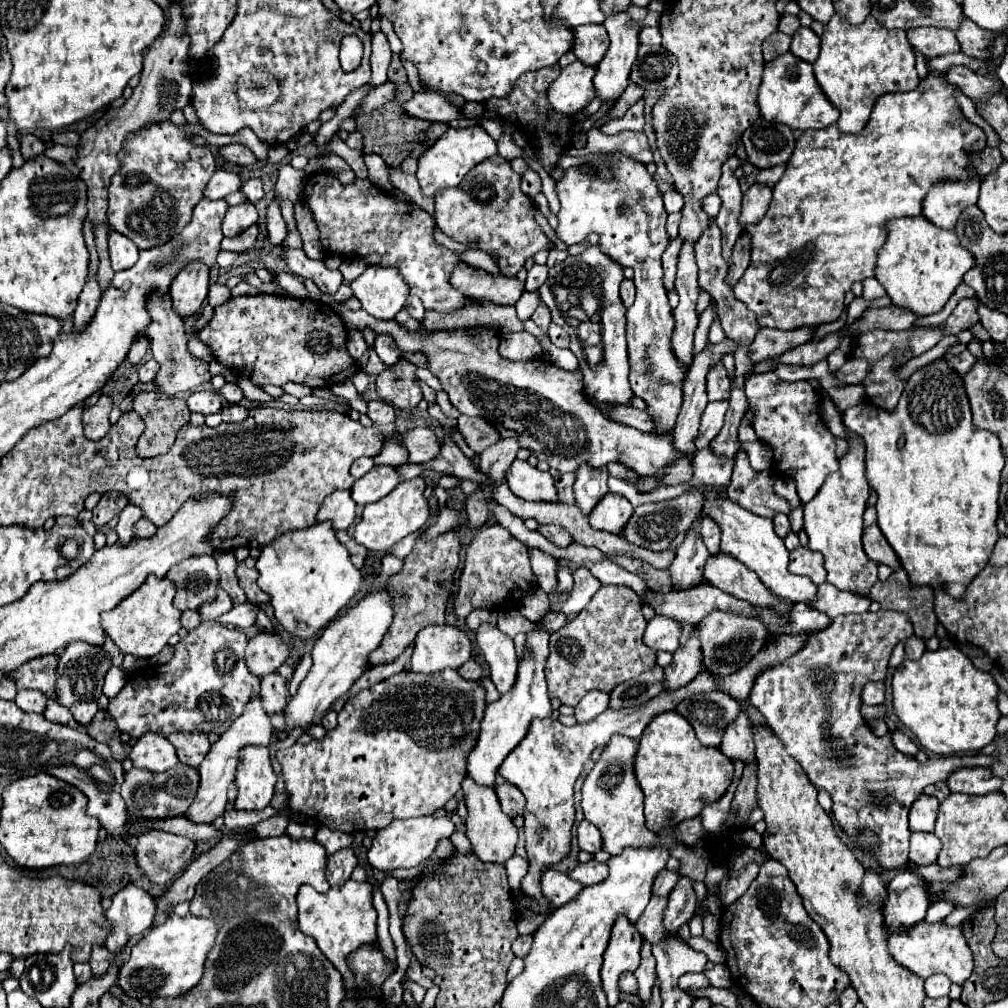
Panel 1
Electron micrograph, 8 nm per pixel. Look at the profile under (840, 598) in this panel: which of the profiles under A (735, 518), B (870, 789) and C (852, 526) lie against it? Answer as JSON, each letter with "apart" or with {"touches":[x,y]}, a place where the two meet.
{"A":{"touches":[816,595]},"B":{"touches":[850,613]},"C":{"touches":[846,589]}}

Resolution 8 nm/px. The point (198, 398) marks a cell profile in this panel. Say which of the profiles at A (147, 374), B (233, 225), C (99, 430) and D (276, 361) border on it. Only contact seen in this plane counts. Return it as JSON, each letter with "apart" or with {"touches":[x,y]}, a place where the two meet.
{"A":"apart","B":"apart","C":"apart","D":"apart"}

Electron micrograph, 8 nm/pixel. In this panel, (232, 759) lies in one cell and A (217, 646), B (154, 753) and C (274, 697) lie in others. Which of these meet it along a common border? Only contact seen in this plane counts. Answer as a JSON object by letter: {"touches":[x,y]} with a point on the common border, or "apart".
{"A":{"touches":[240,715]},"B":"apart","C":{"touches":[263,705]}}

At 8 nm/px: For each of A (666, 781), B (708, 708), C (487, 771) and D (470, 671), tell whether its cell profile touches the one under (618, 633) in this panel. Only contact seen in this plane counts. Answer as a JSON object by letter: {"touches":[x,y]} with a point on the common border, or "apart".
{"A":"apart","B":"apart","C":{"touches":[544,667]},"D":"apart"}

